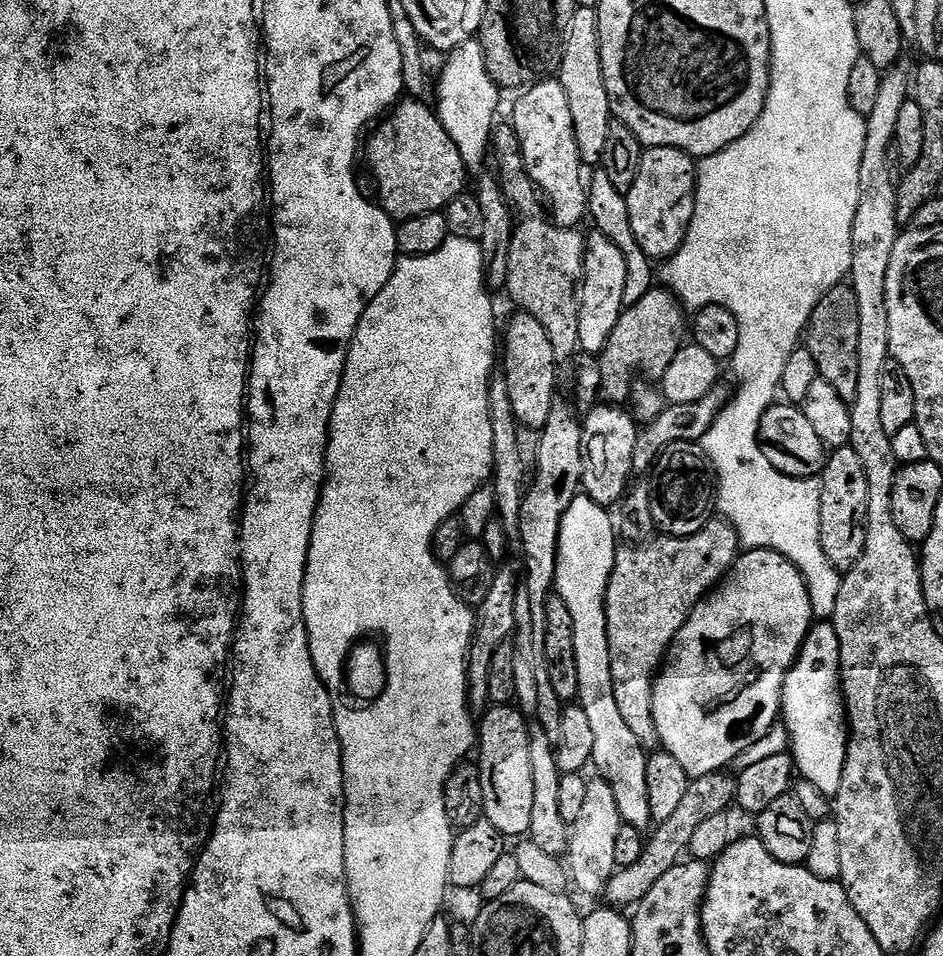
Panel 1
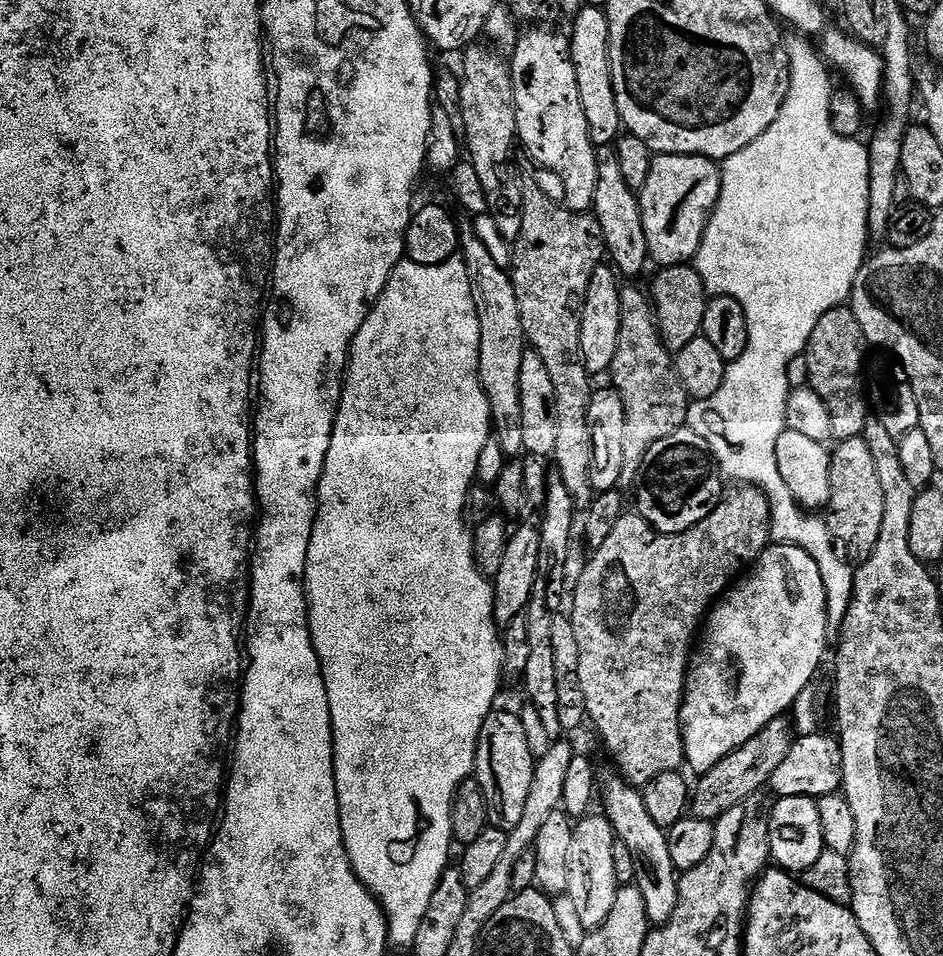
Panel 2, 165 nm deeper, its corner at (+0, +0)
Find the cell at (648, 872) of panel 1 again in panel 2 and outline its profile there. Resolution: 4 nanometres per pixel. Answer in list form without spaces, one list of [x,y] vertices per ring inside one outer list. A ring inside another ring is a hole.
[[[791,719],[771,720],[762,731],[754,734],[754,738],[750,738],[750,742],[726,754],[726,758],[722,758],[718,766],[714,766],[705,776],[695,781],[690,792],[691,815],[715,822],[722,814],[726,814],[726,810],[734,810],[738,802],[757,795],[761,791],[759,788],[763,789],[767,785],[768,779],[781,764],[782,758],[790,754],[793,739],[794,725]]]

